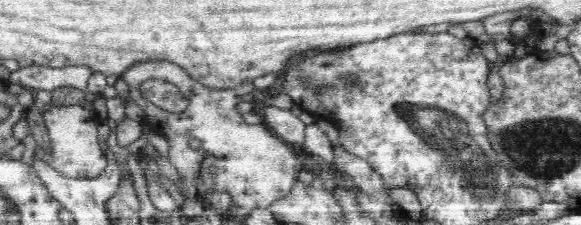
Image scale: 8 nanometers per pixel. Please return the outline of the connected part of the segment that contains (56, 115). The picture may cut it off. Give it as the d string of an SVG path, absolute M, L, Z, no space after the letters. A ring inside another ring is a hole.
M53 105L43 112L46 131L51 139L51 153L44 155L36 150L35 155L53 166L61 175L76 179L98 178L108 168L108 160L104 155L104 144L98 137L98 126L104 123L97 113L88 111L80 105Z

